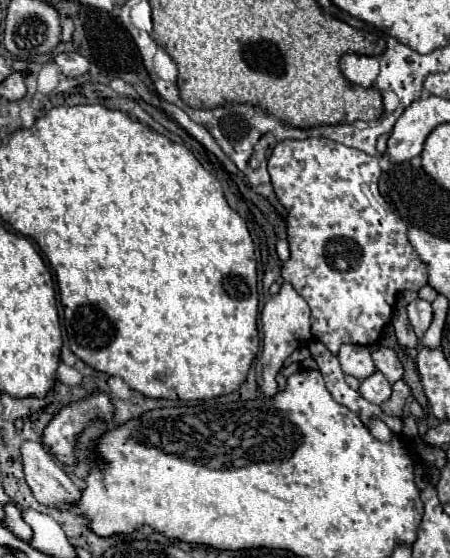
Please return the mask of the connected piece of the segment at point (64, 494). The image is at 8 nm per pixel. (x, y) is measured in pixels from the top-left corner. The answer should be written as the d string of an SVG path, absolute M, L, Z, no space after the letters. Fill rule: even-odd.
M23 442L21 460L25 480L37 502L45 506L57 506L73 504L75 500L79 500L81 490L71 482L71 478L39 442Z

